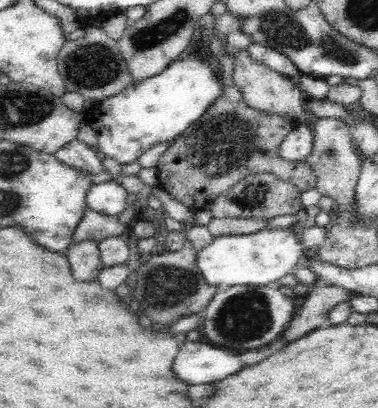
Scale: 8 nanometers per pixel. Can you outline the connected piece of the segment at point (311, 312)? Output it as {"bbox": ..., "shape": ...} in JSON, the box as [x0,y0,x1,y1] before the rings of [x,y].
{"bbox":[283,285,351,343],"shape":[[[335,285],[315,286],[307,294],[304,304],[293,315],[288,329],[283,333],[288,339],[288,343],[304,337],[306,333],[310,333],[314,328],[323,327],[327,311],[336,307],[338,303],[349,301],[351,296],[351,292]]]}

